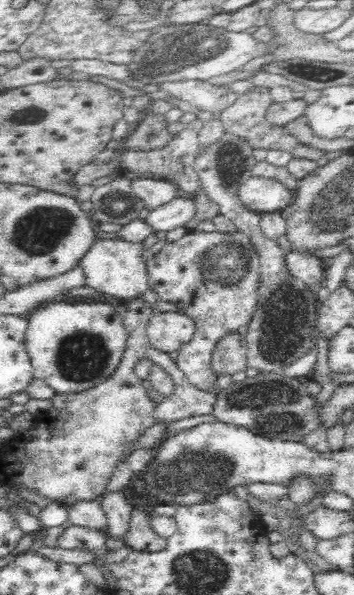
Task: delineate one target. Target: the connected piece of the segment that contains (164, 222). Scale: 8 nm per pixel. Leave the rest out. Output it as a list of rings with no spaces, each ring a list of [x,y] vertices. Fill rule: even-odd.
[[[178,195],[173,201],[151,210],[144,219],[149,228],[157,231],[171,231],[184,227],[196,212],[196,205],[191,196]]]

